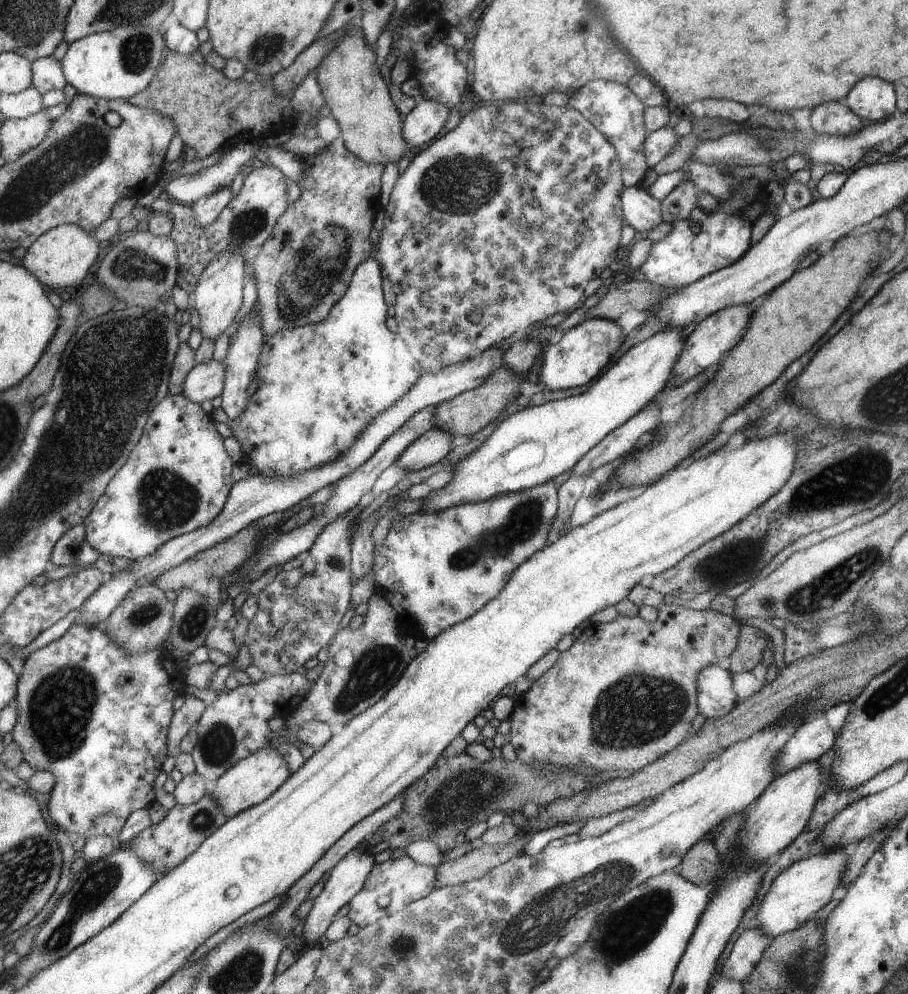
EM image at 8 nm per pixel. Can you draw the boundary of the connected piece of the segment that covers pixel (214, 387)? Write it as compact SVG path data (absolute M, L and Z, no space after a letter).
M211 359L191 370L185 379L182 394L194 403L203 404L205 400L221 396L225 385L225 361L218 362Z

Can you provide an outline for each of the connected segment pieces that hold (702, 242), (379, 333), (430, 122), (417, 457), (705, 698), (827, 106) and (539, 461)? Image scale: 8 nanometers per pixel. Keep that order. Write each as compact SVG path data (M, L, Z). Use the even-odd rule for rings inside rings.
M741 179L742 182L732 187L732 194L725 200L719 202L716 206L715 212L703 212L700 207L696 206L690 210L690 216L682 221L675 221L673 225L673 232L663 240L656 243L653 242L652 248L647 255L647 260L634 271L632 280L647 281L648 283L655 283L660 287L684 287L688 284L698 281L700 278L714 273L723 267L729 266L743 256L745 248L749 248L749 230L752 230L749 221L745 220L739 214L739 208L743 208L755 194L757 190L757 180Z
M366 258L365 261L355 268L346 292L343 293L343 296L337 302L334 302L334 306L331 308L329 314L322 321L309 323L302 327L295 327L294 329L278 330L277 333L266 339L261 351L261 364L258 366L257 381L259 385L257 390L249 397L243 416L237 418L237 420L230 419L228 414L222 410L222 407L210 411L213 419L231 428L233 436L241 443L241 448L247 454L249 464L253 465L259 474L285 479L287 477L296 477L308 470L332 463L335 459L342 457L342 454L354 445L355 439L378 412L391 406L402 394L405 394L410 389L410 386L415 384L415 381L418 381L420 377L420 364L417 364L409 356L401 333L396 332L395 334L391 334L385 328L385 318L389 316L389 314L385 314L385 310L390 309L385 308L386 300L383 300L383 295L381 295L381 279L382 273L379 263L373 258ZM270 360L277 360L277 364L273 368L273 374L271 374Z
M419 100L402 122L402 137L408 148L417 148L421 144L427 144L430 138L435 138L449 112L451 110L441 103Z
M433 426L418 436L391 463L403 472L413 472L441 460L452 448L449 445L452 436L445 431L434 429Z
M717 665L706 666L699 672L698 712L706 721L725 716L739 701L733 692L732 675Z
M827 101L811 110L809 124L816 133L848 135L861 128L861 119L843 101Z
M667 327L633 345L581 394L518 409L504 418L484 441L454 463L449 483L436 494L429 494L421 511L440 511L463 503L484 501L498 494L525 490L572 468L592 446L666 388L675 361L685 345L682 329Z

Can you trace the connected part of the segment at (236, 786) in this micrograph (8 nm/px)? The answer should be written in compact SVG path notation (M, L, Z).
M269 745L260 748L247 758L232 766L223 776L216 780L216 787L212 792L214 799L226 812L228 817L237 816L244 810L261 804L267 800L287 780L290 773L283 758L277 750Z

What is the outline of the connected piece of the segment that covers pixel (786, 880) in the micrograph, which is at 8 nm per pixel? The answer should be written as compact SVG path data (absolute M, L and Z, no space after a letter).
M831 849L818 855L809 855L795 861L789 868L774 878L769 892L761 899L757 914L753 918L753 927L757 927L768 937L777 937L781 932L797 929L811 914L825 906L831 898L831 892L839 886L841 874L845 873L848 856L841 849Z

